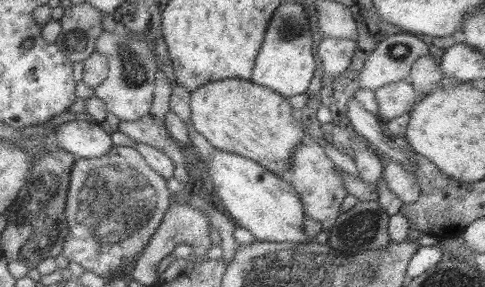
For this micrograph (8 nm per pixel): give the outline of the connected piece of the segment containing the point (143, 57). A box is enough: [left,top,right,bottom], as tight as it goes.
[93,24,160,124]

